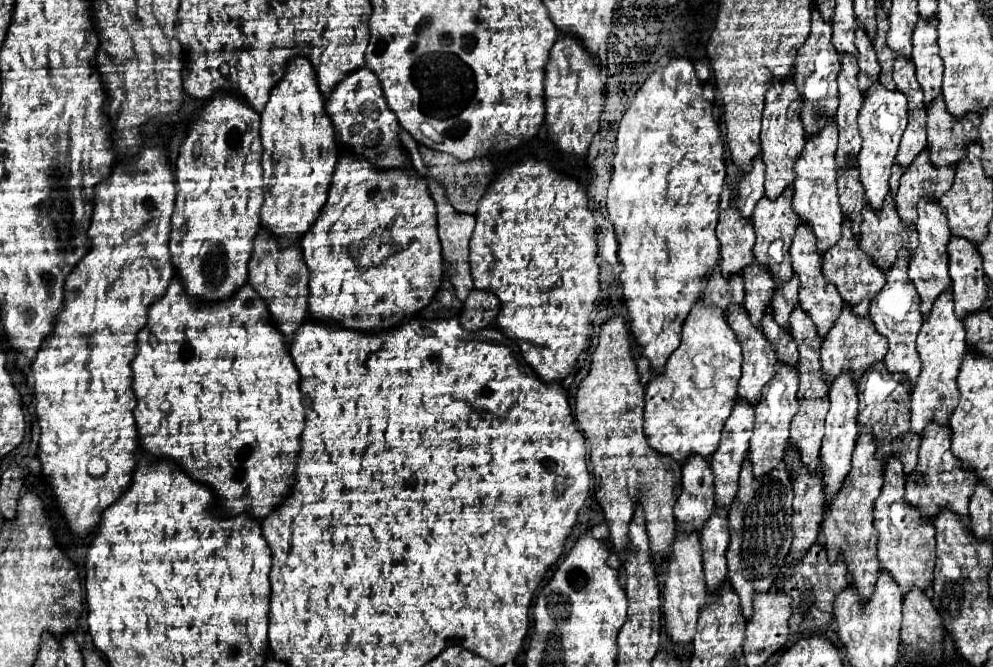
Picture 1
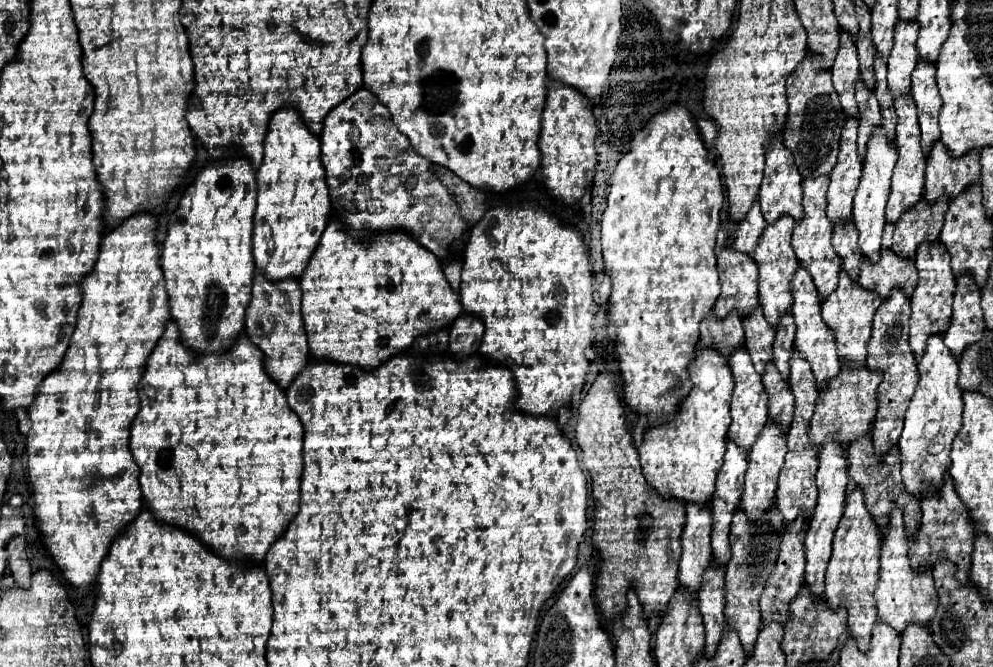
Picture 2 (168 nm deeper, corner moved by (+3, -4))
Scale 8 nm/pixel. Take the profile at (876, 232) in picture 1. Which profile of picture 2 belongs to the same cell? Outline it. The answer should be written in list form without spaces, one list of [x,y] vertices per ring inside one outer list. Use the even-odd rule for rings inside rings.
[[[883,249],[879,263],[871,265],[869,259],[861,259],[859,285],[867,291],[875,291],[881,299],[891,295],[889,291],[899,287],[907,297],[913,295],[917,285],[917,269],[911,259],[897,257],[891,249]]]

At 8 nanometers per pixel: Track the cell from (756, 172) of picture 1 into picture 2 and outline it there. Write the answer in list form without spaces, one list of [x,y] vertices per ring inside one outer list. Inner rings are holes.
[[[755,203],[747,213],[747,217],[743,219],[743,223],[737,225],[733,249],[739,253],[751,255],[759,243],[759,235],[763,233],[763,227],[765,227],[765,219],[759,211],[759,203]]]

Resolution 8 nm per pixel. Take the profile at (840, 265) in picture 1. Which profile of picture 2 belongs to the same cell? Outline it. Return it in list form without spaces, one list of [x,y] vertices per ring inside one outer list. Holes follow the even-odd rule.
[[[845,271],[839,273],[839,285],[837,289],[827,297],[827,301],[821,303],[821,315],[827,327],[833,329],[835,333],[835,345],[837,345],[837,357],[843,367],[853,369],[853,367],[865,367],[867,361],[867,341],[871,337],[871,327],[873,327],[873,315],[879,309],[881,297],[873,295],[873,291],[867,291],[853,283]]]

